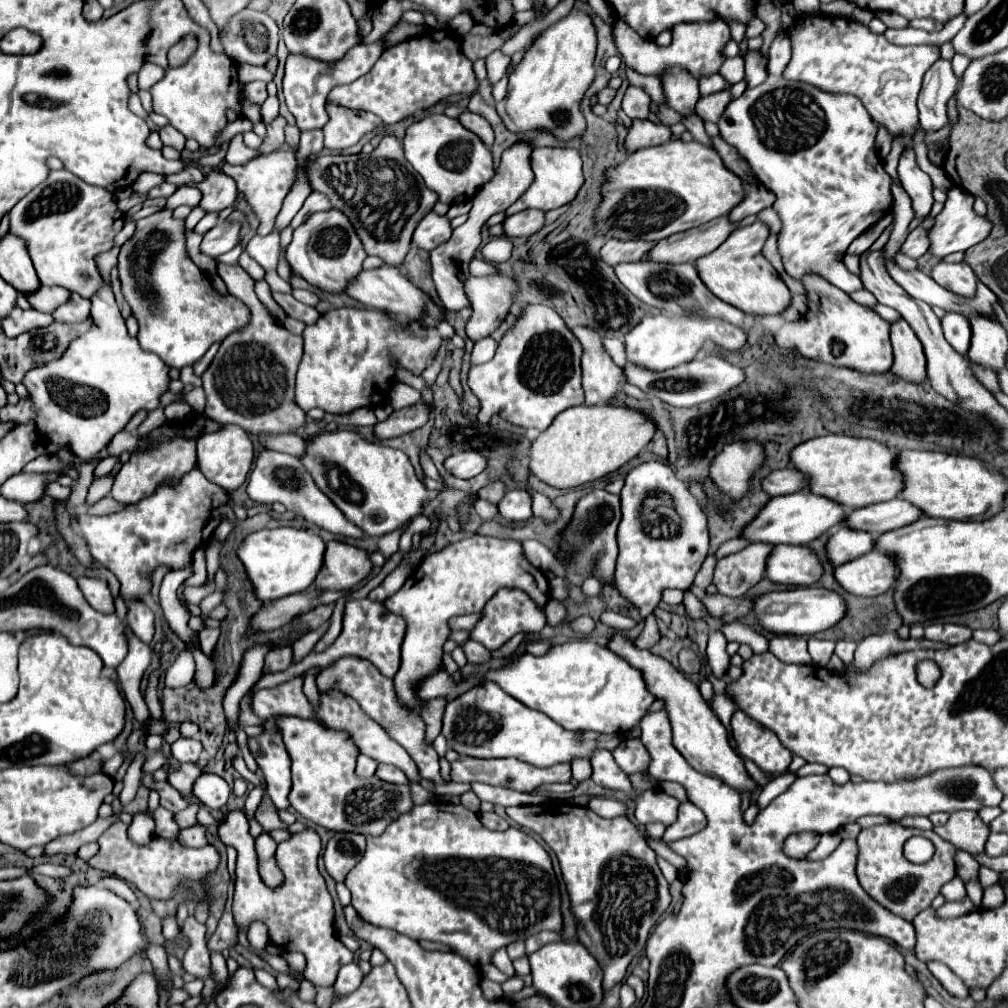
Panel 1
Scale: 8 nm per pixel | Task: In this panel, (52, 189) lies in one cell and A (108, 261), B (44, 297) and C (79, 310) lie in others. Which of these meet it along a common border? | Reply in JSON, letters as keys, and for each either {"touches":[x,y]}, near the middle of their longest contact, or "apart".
{"A":{"touches":[97,263]},"B":{"touches":[56,286]},"C":{"touches":[80,294]}}

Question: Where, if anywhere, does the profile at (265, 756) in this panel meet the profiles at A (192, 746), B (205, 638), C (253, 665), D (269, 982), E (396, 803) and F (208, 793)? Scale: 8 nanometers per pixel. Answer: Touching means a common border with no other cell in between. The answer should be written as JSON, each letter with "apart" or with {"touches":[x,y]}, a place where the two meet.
{"A":"apart","B":"apart","C":{"touches":[252,754]},"D":"apart","E":{"touches":[289,757]},"F":"apart"}

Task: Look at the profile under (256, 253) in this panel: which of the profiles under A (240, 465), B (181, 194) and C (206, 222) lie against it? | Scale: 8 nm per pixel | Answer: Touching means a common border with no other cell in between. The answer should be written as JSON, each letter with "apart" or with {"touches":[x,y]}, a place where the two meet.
{"A":"apart","B":"apart","C":"apart"}

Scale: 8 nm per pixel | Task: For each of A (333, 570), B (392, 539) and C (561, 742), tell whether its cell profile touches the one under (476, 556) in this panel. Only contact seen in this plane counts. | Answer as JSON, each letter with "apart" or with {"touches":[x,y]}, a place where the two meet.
{"A":"apart","B":"apart","C":{"touches":[441,717]}}

